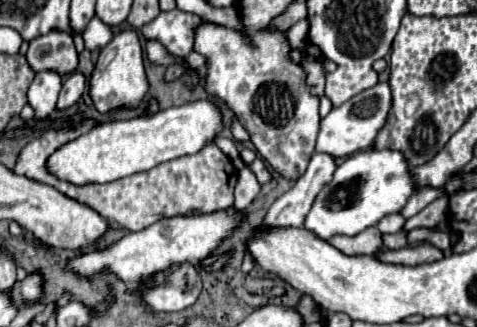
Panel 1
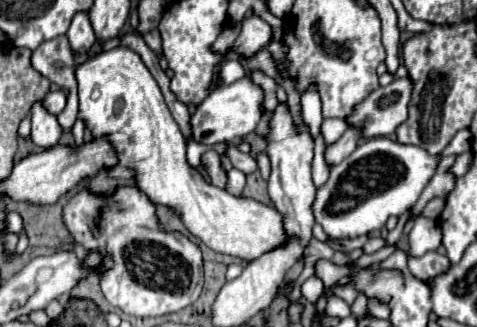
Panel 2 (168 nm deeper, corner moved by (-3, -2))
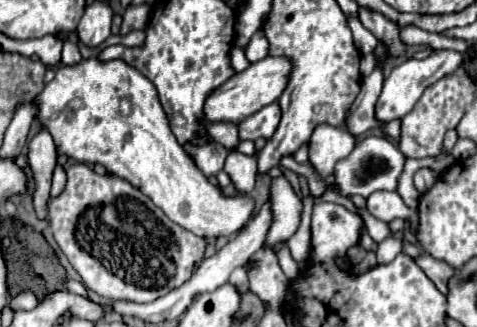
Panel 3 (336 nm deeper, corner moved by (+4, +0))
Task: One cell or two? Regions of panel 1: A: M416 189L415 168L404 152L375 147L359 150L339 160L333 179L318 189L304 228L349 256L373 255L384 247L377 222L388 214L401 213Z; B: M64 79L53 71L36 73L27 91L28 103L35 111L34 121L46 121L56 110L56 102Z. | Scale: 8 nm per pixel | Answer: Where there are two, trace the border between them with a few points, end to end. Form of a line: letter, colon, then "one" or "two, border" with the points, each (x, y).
A: two, border (375, 227), (369, 226), (355, 235), (334, 235), (328, 240)
B: one

